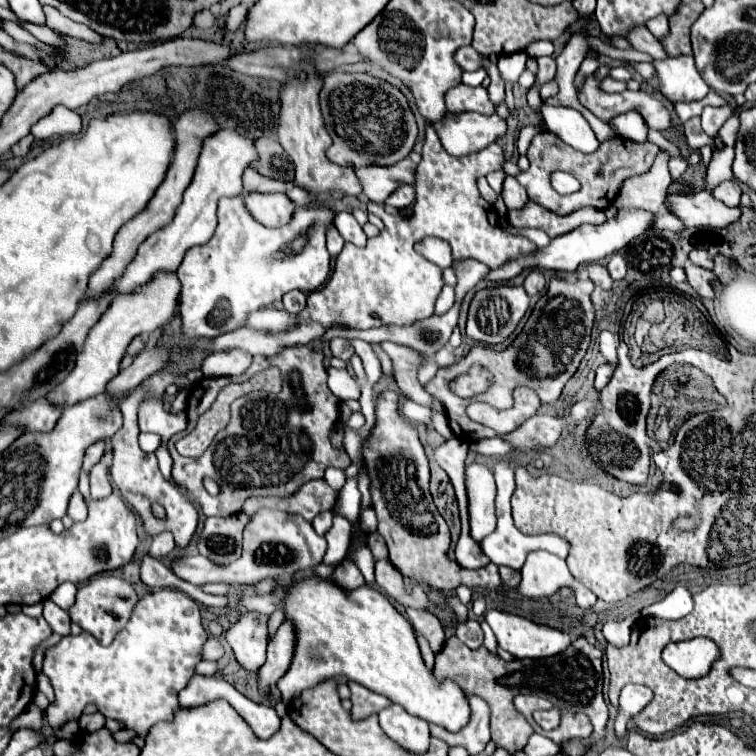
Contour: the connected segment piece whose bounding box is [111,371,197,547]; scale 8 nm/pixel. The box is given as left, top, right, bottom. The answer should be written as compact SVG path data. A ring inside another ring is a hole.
M159 371L151 377L147 377L135 391L131 391L127 397L123 397L121 401L121 413L123 413L123 427L113 435L113 467L111 467L111 481L113 485L121 491L123 499L143 517L143 523L145 523L145 529L149 535L157 535L161 531L171 531L175 535L175 541L179 547L187 547L195 527L197 527L197 509L195 509L195 503L171 481L167 481L161 471L159 471L159 465L157 465L157 457L155 453L143 453L137 445L137 435L139 435L139 429L137 429L137 409L139 409L139 403L143 401L143 397L147 393L155 393L159 397L163 397L167 385L171 383L181 383L183 375L177 375L177 373L169 373L169 371ZM151 503L161 503L167 511L167 519L165 521L157 521L153 515L151 515Z

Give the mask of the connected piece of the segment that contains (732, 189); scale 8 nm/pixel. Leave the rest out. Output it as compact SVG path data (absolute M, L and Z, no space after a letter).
M723 181L713 189L713 195L719 201L723 201L727 207L737 207L739 205L739 197L741 197L741 189L731 181Z

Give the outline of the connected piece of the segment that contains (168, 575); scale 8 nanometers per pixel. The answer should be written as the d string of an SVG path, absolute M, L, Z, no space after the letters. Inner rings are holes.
M145 555L141 561L141 581L149 587L155 589L165 589L165 587L175 587L183 593L187 593L189 597L193 597L195 601L209 605L209 607L225 607L227 599L222 595L205 595L197 585L191 585L187 581L181 581L173 571L169 571L169 567L151 555Z

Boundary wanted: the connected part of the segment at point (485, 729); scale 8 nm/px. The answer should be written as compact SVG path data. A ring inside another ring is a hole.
M471 697L471 719L465 729L451 733L439 725L429 725L431 737L443 739L447 745L461 745L469 751L469 755L477 755L485 749L489 737L489 707L483 699Z

